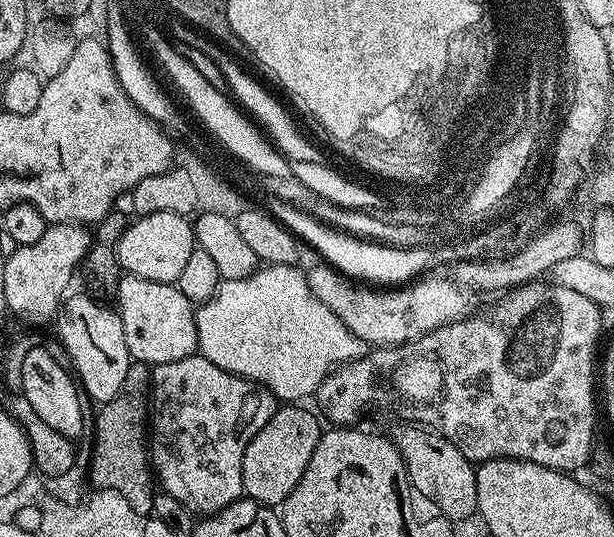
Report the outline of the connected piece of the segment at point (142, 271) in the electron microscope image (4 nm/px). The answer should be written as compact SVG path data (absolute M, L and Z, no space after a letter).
M162 212L132 219L125 234L121 234L115 253L120 269L126 275L175 284L185 267L185 262L189 262L189 254L193 254L196 247L192 221L185 216Z

